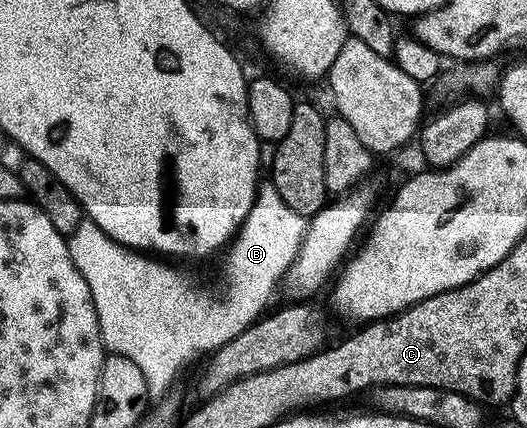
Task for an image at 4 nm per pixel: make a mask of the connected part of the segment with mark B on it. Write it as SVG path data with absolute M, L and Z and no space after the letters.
M260 181L253 208L249 208L249 216L226 247L227 259L223 262L223 278L227 281L227 295L219 299L206 294L201 287L194 286L190 276L175 267L178 265L160 260L150 253L123 246L90 220L77 224L77 228L67 238L67 247L73 264L77 264L77 272L81 272L81 276L85 276L85 284L89 284L104 347L110 353L125 356L125 360L133 360L133 364L137 364L137 368L141 368L145 376L148 395L159 400L172 393L171 385L174 384L175 377L198 354L206 355L218 350L247 329L272 305L271 293L278 282L282 283L286 279L287 270L299 255L303 237L307 232L307 223L308 219L293 212L293 208L289 208L289 204L281 200L281 192L277 192L271 181Z

